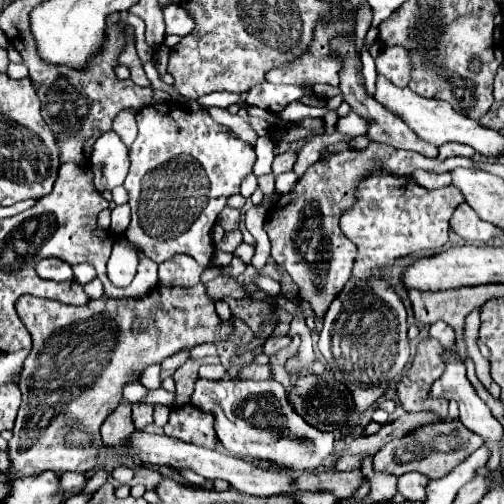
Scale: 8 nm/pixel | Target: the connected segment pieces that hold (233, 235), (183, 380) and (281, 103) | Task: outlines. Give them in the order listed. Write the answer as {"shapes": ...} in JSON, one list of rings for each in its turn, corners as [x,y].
{"shapes":[[[[231,231],[231,233],[225,233],[225,237],[217,243],[217,249],[227,251],[227,253],[233,253],[241,245],[241,241],[243,241],[241,231]]],[[[187,361],[179,371],[173,373],[173,379],[175,379],[175,385],[177,385],[177,399],[175,399],[173,407],[189,401],[193,387],[195,387],[195,381],[199,377],[197,371],[199,371],[199,361]]],[[[265,83],[265,85],[257,85],[249,91],[247,101],[251,105],[263,107],[267,111],[281,111],[287,103],[291,101],[299,101],[305,93],[301,91],[301,87],[297,85],[273,85],[273,83]]]]}

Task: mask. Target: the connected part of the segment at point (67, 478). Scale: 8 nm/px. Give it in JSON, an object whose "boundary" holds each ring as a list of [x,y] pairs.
{"boundary":[[[65,471],[65,473],[61,473],[61,487],[63,489],[83,485],[83,481],[85,481],[83,473],[77,473],[77,471]]]}

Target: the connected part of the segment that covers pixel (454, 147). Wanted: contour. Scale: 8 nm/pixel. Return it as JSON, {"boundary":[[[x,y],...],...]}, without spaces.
{"boundary":[[[445,143],[439,147],[439,157],[451,157],[451,155],[463,155],[463,157],[473,157],[475,149],[469,145],[461,145],[461,143]]]}

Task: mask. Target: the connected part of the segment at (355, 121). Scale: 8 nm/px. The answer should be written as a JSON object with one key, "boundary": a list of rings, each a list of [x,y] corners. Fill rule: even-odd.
{"boundary":[[[349,113],[347,117],[341,117],[335,125],[335,131],[347,135],[347,137],[357,137],[357,135],[365,135],[365,121],[361,121],[361,117],[357,117],[357,113]]]}

